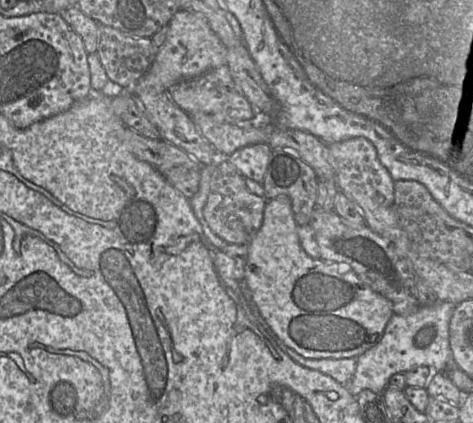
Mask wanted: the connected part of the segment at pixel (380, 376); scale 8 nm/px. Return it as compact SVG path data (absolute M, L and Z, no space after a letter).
M437 301L404 315L394 314L386 325L381 339L357 357L355 373L345 385L350 394L357 396L365 389L381 394L393 375L405 373L416 367L427 366L437 372L457 367L449 342L449 324L455 306L453 302Z

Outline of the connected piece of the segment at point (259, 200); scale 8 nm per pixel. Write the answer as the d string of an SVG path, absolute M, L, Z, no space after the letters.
M222 160L211 173L209 194L202 216L210 230L228 244L248 244L262 225L266 203L266 198L249 190L246 179L234 165Z

